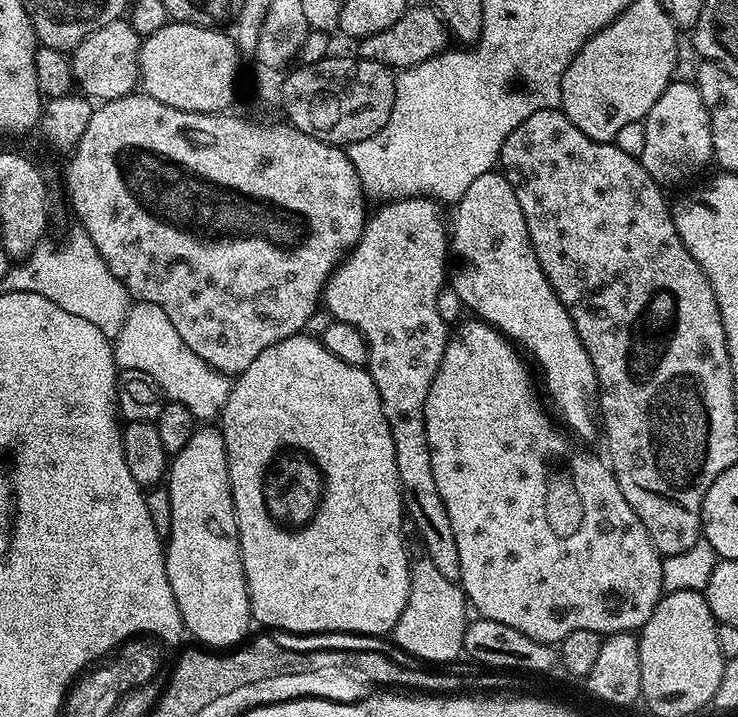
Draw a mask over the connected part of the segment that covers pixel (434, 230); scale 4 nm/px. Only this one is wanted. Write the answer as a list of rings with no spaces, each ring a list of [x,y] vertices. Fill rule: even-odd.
[[[406,196],[398,200],[389,200],[381,203],[376,213],[369,215],[364,221],[364,233],[361,234],[360,240],[353,246],[351,252],[337,264],[336,269],[328,278],[328,283],[324,286],[322,297],[323,307],[329,316],[334,320],[341,320],[347,324],[354,325],[362,334],[362,338],[368,347],[368,363],[366,365],[368,372],[374,378],[374,386],[378,386],[378,394],[382,402],[382,410],[386,414],[386,422],[390,426],[390,434],[394,438],[394,454],[398,462],[398,474],[400,475],[400,493],[404,496],[404,506],[406,509],[407,519],[416,527],[416,532],[420,535],[420,540],[424,543],[422,548],[423,555],[438,566],[438,571],[445,578],[459,581],[460,563],[458,562],[458,542],[454,542],[454,530],[450,527],[450,514],[446,514],[446,506],[438,494],[438,486],[434,486],[434,474],[432,473],[432,463],[430,462],[430,446],[426,438],[426,422],[424,421],[424,407],[426,406],[426,394],[430,394],[430,382],[434,382],[434,374],[438,374],[438,366],[442,362],[442,354],[448,345],[450,335],[450,326],[438,314],[438,294],[446,286],[446,261],[450,256],[450,232],[443,224],[444,216],[440,213],[441,205],[435,199],[427,196]]]

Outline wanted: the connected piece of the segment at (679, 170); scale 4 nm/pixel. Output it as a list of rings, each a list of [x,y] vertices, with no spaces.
[[[691,81],[668,84],[643,121],[646,143],[640,157],[648,174],[659,184],[680,182],[698,173],[712,155],[712,127],[701,92]]]

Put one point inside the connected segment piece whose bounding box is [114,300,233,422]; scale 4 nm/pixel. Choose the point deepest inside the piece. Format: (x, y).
(147, 341)

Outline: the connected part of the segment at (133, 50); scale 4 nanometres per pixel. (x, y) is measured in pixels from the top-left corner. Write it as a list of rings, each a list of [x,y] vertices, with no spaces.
[[[124,18],[102,26],[102,30],[94,30],[94,34],[87,36],[70,53],[75,87],[96,102],[132,95],[140,82],[141,39]]]

